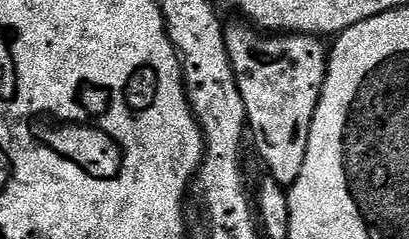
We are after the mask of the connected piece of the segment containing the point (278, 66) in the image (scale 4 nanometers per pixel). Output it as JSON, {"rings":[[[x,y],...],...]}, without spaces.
{"rings":[[[248,22],[228,25],[225,28],[227,54],[231,58],[231,66],[235,70],[235,78],[239,82],[239,94],[243,94],[243,106],[247,110],[248,131],[251,140],[257,143],[257,152],[265,163],[268,175],[275,182],[292,186],[303,170],[303,162],[307,154],[307,142],[311,134],[311,122],[315,118],[317,103],[321,97],[321,87],[329,69],[327,48],[316,36],[300,34],[270,34],[258,30]]]}

